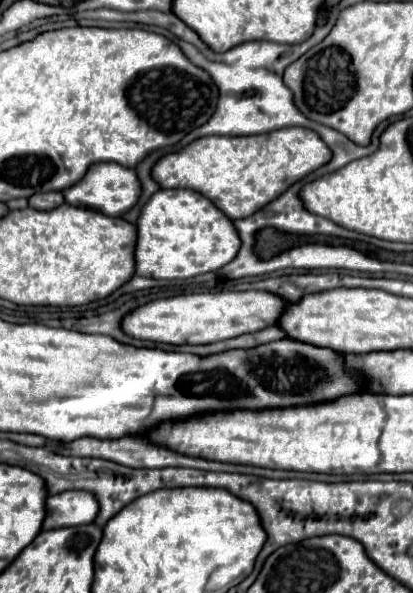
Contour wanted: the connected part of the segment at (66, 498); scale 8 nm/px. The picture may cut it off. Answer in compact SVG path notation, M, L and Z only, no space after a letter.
M65 491L59 495L47 497L47 515L43 521L43 531L77 527L93 523L99 505L95 497L87 491Z

